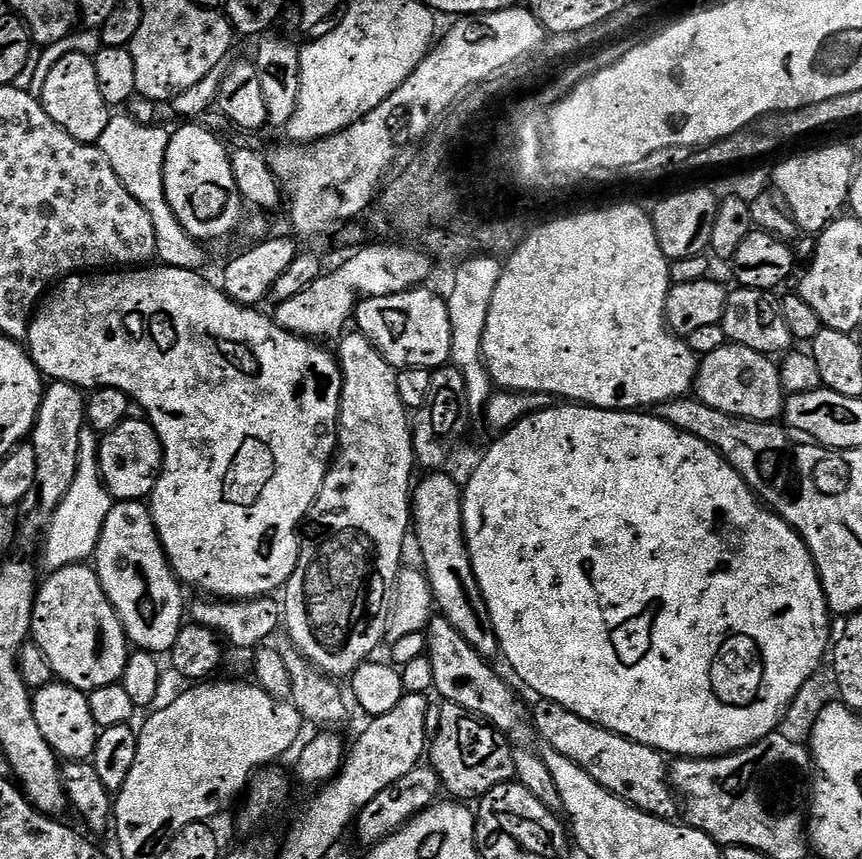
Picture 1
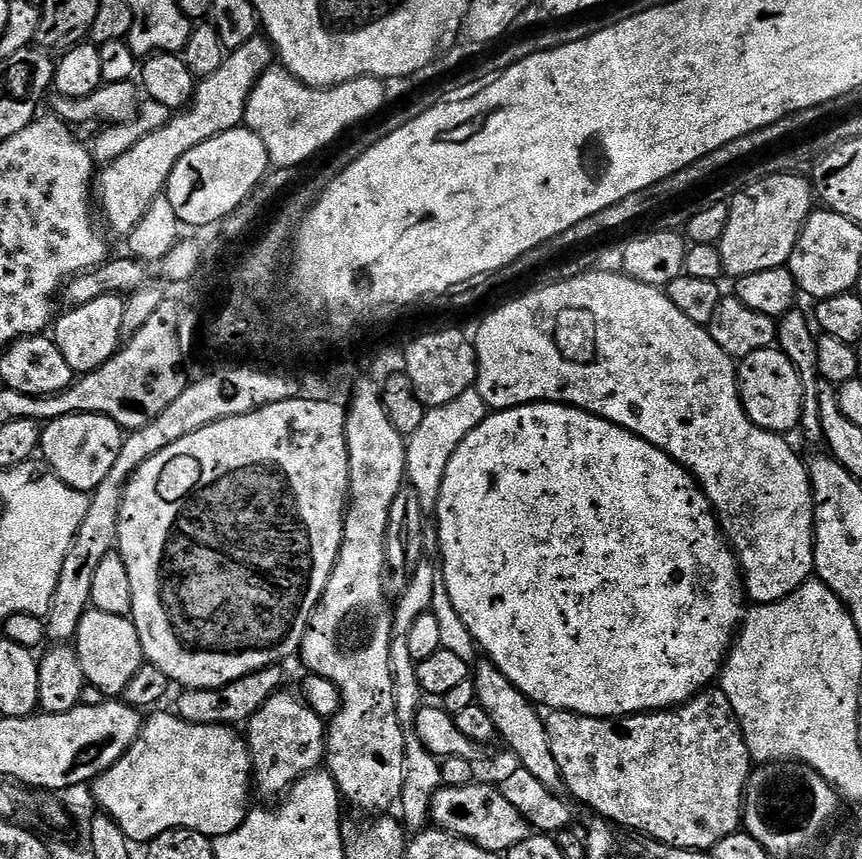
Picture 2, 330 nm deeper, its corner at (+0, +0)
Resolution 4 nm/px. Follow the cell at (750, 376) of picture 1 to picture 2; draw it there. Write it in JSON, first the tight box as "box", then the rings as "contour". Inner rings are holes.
{"box":[738,347,804,434],"contour":[[[779,347],[754,350],[754,354],[739,361],[738,383],[740,401],[744,404],[746,414],[759,428],[781,434],[788,434],[791,428],[799,429],[804,387],[794,362],[790,362]]]}

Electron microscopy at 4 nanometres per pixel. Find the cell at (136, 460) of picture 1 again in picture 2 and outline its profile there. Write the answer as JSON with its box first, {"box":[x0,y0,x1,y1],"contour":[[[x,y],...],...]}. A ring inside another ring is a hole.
{"box":[39,414,126,494],"contour":[[[70,414],[57,420],[49,420],[43,425],[40,434],[39,455],[44,456],[43,463],[51,468],[53,474],[66,486],[70,486],[76,492],[91,494],[106,478],[106,473],[114,467],[114,461],[118,458],[118,450],[122,450],[122,442],[126,435],[125,429],[118,426],[109,416],[102,414]]]}

